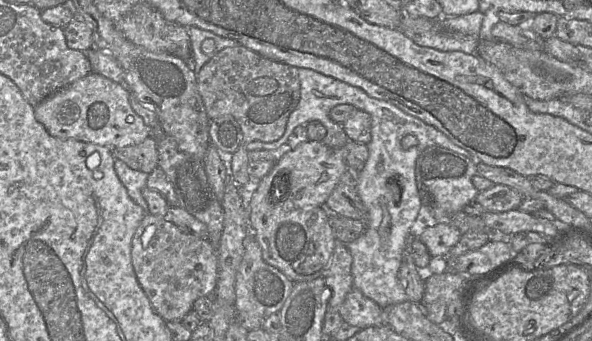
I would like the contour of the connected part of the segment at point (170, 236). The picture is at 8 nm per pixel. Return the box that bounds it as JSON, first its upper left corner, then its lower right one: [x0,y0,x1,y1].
[131,214,218,322]

